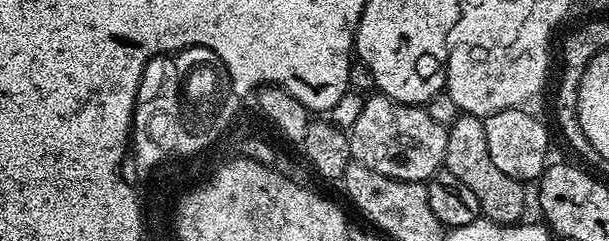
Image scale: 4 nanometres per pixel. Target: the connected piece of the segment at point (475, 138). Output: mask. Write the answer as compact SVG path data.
M459 114L446 130L448 146L444 150L445 171L456 174L480 202L482 216L497 224L517 224L523 219L522 211L526 208L526 192L523 181L508 178L504 170L499 170L488 154L488 138L484 134L485 119L480 116Z

